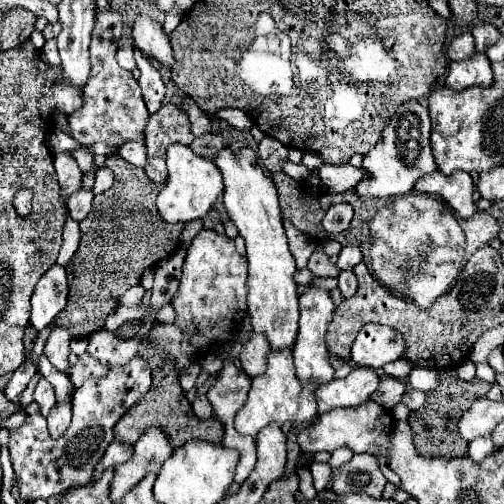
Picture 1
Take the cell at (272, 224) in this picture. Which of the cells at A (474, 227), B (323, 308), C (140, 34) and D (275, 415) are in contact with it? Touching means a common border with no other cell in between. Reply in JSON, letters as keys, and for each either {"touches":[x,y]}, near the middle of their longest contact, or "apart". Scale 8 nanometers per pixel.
{"A":"apart","B":{"touches":[298,322]},"C":"apart","D":{"touches":[280,349]}}

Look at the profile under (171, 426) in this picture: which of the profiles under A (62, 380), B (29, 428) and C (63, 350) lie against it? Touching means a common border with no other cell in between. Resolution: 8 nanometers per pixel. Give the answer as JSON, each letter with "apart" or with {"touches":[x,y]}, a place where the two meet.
{"A":"apart","B":{"touches":[140,399]},"C":"apart"}

